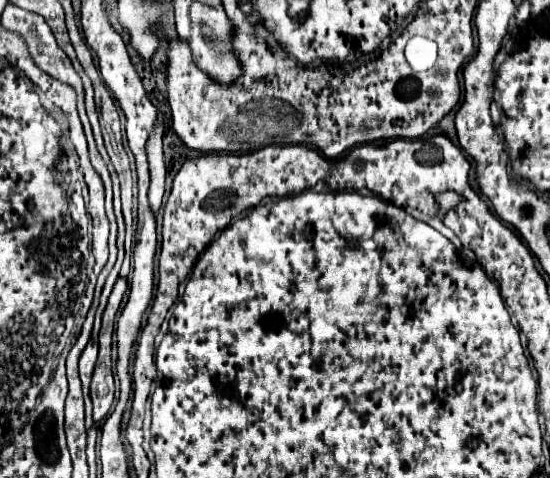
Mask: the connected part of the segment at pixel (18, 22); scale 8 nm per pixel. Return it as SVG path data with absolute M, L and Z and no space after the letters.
M7 3L5 11L3 11L3 17L1 17L1 25L3 25L5 29L17 31L17 33L21 33L21 35L25 37L25 41L27 41L27 45L29 45L29 51L31 51L33 61L35 61L35 63L37 63L45 73L49 73L51 77L55 77L55 79L59 79L59 81L63 81L63 83L69 83L71 87L75 87L75 91L77 91L77 103L79 103L79 117L81 117L81 123L83 123L83 127L85 127L85 135L87 135L87 141L89 141L89 155L91 155L91 163L93 163L93 167L97 169L97 173L101 175L101 179L103 179L103 183L105 183L105 193L107 193L107 197L105 197L107 215L109 215L109 219L111 219L111 229L117 229L115 217L111 217L111 215L113 215L113 205L111 205L111 201L113 201L113 195L111 195L111 177L109 177L109 171L107 171L105 161L101 159L101 155L99 155L99 151L97 151L97 145L95 145L95 139L93 139L93 133L91 133L91 125L89 125L89 119L87 119L87 113L85 113L85 95L83 95L83 83L81 83L81 77L79 77L79 75L77 75L77 71L73 69L73 65L71 65L69 57L67 57L67 55L63 53L63 49L57 45L57 41L55 41L55 37L53 37L51 27L45 23L45 19L43 19L41 15L37 15L37 13L29 13L29 11L23 11L23 9L15 7L13 3Z

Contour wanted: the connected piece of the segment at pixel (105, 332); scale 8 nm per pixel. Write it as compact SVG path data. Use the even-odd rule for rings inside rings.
M123 277L117 279L113 285L113 291L109 295L109 303L103 313L103 327L99 333L99 359L93 371L91 381L91 401L93 401L93 419L99 423L113 405L113 373L111 373L111 337L113 337L113 321L117 315L117 309L121 305L121 299L127 291L127 281Z

